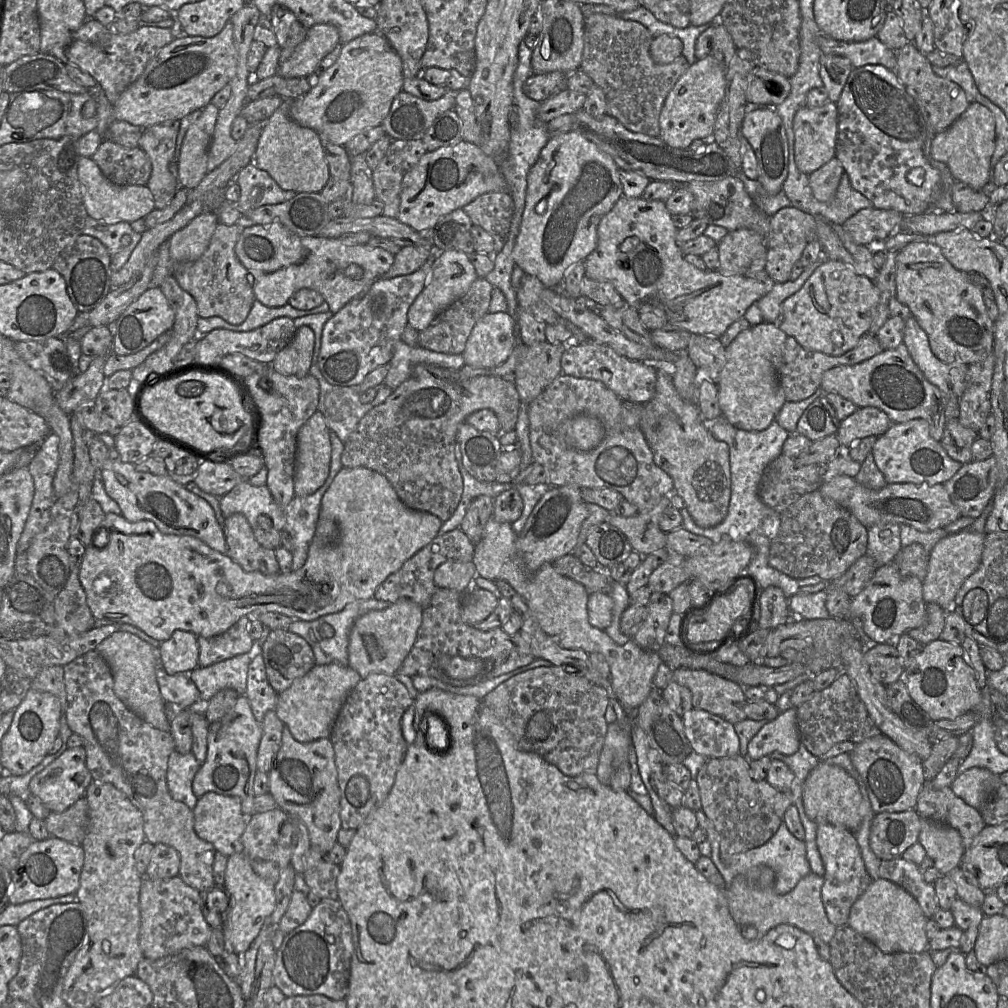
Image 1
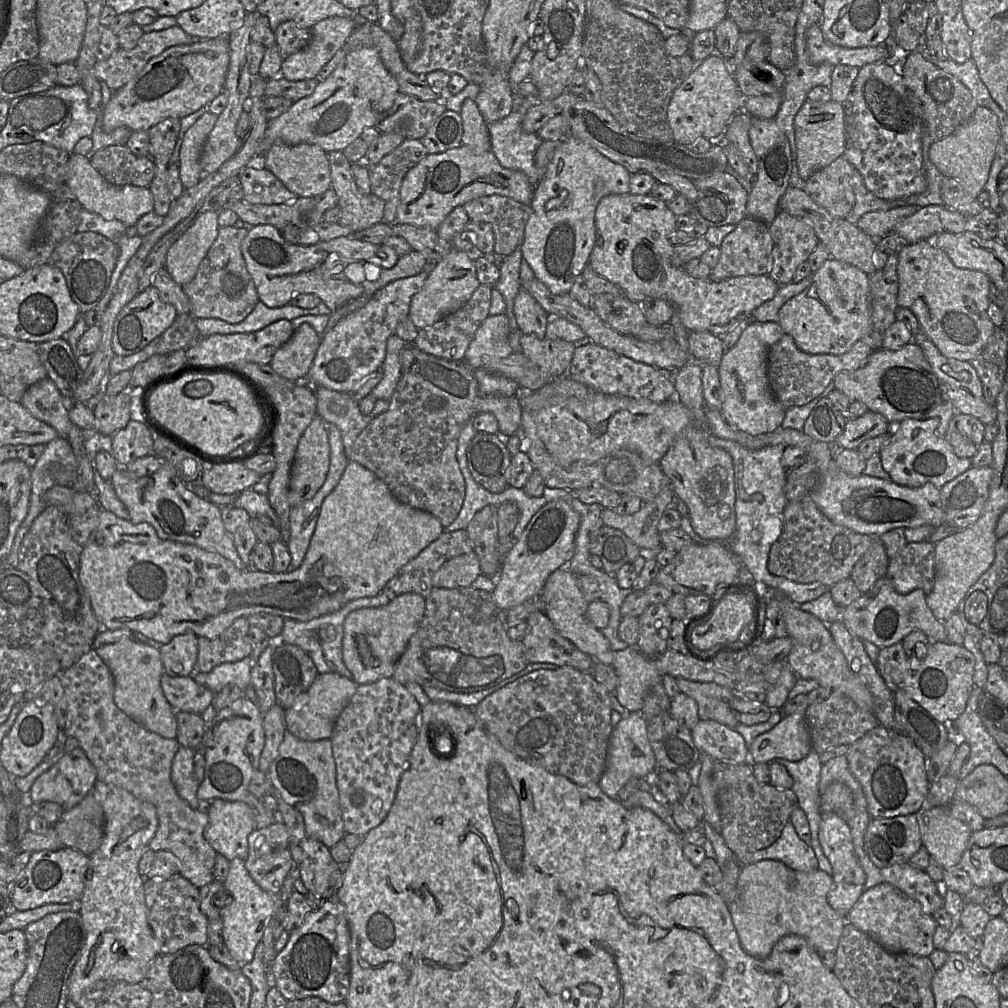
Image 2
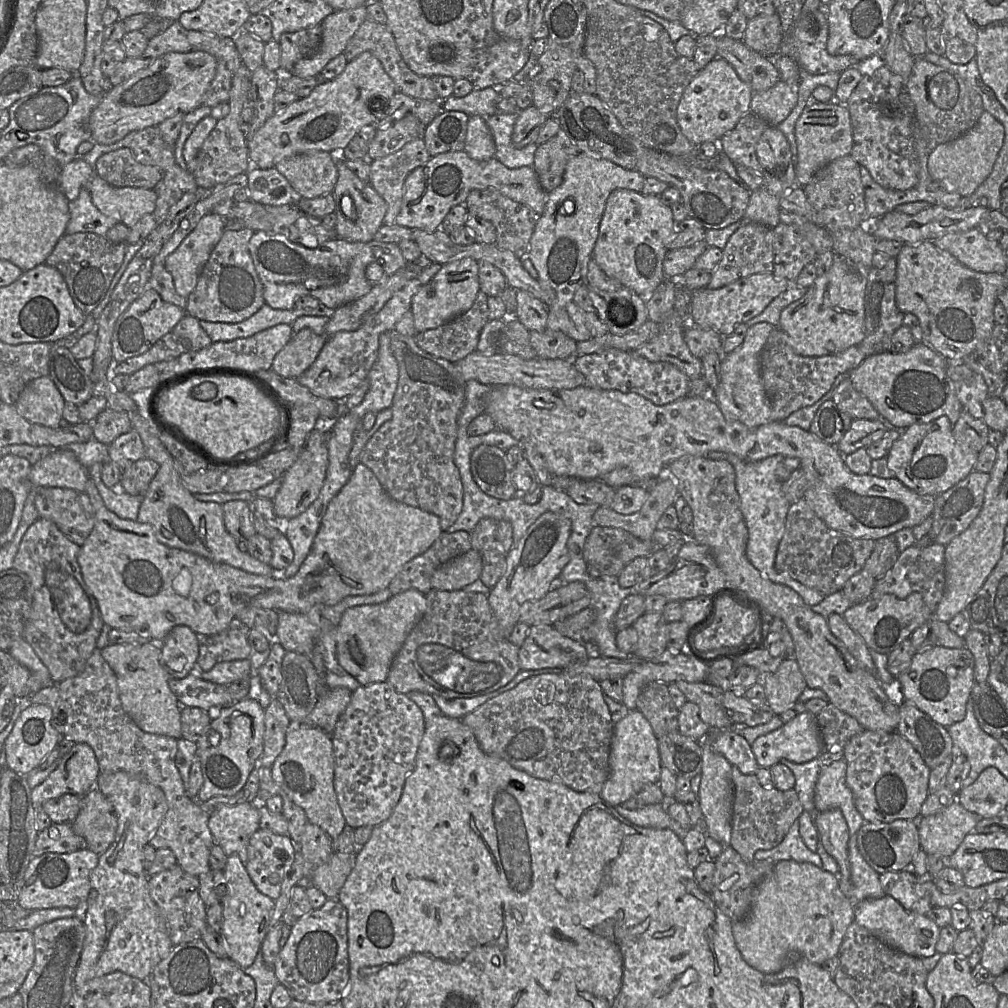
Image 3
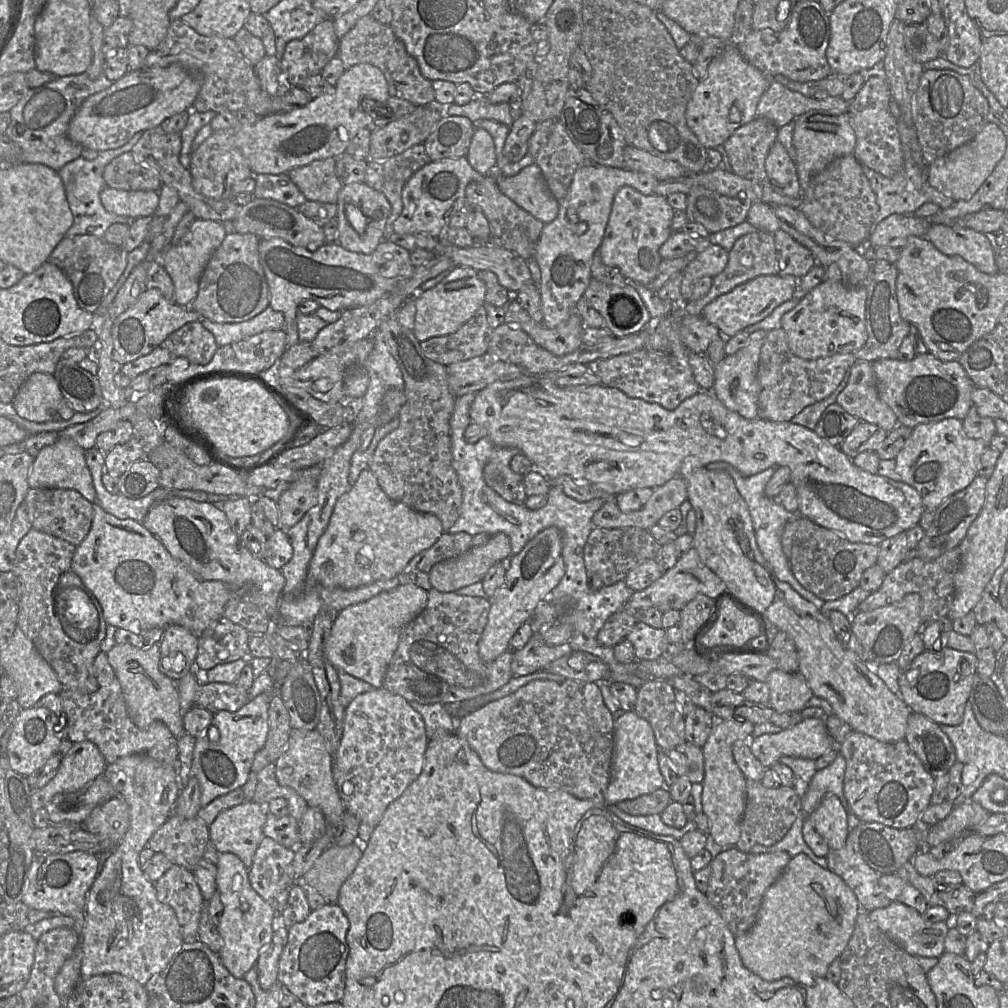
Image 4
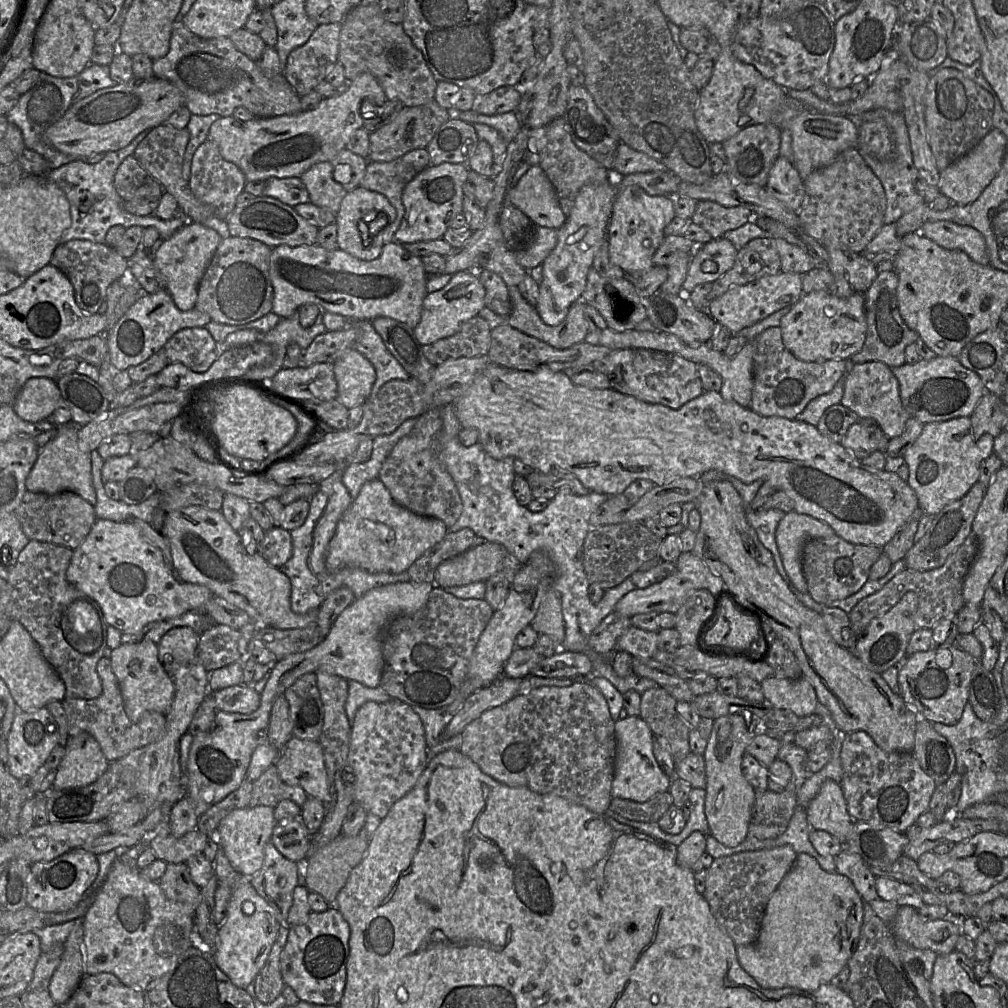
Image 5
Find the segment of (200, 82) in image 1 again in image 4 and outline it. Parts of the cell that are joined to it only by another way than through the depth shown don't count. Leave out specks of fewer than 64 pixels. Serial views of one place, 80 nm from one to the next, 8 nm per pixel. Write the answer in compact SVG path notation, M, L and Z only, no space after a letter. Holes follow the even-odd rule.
M180 65L129 71L111 87L83 101L67 131L68 138L98 152L125 145L134 134L158 127L171 116L191 110L201 83Z

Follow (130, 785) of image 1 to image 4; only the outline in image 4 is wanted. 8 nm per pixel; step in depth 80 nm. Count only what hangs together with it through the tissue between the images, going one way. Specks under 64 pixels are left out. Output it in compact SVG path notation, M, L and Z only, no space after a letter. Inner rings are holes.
M98 653L93 668L99 684L96 692L83 694L63 688L59 694L67 717L67 738L73 743L84 740L94 743L107 764L127 755L144 754L161 763L175 765L179 771L178 738L162 721L154 721L145 729L140 729L133 723L126 710L120 683L106 653ZM173 813L152 835L148 846L155 853L163 853L173 864L193 872L204 857L209 841L209 826L202 819L183 818Z

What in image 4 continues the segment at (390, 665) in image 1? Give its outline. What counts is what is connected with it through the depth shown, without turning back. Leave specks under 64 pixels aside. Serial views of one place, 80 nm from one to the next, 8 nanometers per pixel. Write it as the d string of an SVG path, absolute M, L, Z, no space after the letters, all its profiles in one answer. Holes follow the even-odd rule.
M399 584L365 602L346 607L337 614L331 627L325 647L327 660L337 670L368 682L374 688L383 687L401 632L425 609L427 602L428 591L415 584Z

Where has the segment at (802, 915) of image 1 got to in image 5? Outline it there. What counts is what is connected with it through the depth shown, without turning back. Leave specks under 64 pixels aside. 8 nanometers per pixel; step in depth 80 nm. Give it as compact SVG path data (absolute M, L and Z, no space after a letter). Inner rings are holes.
M799 853L766 905L755 942L737 945L738 962L763 988L817 989L847 966L859 939L863 915L863 899L848 877L828 873L815 858Z

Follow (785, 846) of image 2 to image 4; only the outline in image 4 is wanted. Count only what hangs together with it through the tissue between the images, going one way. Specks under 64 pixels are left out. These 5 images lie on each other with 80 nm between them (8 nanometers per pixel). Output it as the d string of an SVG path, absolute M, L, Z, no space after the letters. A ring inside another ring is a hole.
M801 812L787 834L779 842L772 846L755 845L751 848L749 853L763 854L785 851L791 856L791 858L798 854L805 854L821 868L827 869L828 862L826 857L816 856L804 841L802 828L806 818L808 818L808 815Z

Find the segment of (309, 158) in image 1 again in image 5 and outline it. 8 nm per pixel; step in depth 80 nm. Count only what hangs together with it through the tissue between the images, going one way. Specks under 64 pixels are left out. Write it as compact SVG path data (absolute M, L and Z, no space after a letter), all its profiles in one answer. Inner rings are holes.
M331 162L317 163L299 178L307 188L310 203L337 214L347 191L335 181Z

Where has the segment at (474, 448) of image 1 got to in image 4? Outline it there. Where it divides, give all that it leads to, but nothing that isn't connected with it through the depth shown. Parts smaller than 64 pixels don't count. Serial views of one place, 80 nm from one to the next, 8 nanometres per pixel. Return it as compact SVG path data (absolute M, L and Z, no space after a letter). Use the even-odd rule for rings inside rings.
M489 460L483 469L485 483L506 501L524 504L527 497L523 475L514 472L510 465Z

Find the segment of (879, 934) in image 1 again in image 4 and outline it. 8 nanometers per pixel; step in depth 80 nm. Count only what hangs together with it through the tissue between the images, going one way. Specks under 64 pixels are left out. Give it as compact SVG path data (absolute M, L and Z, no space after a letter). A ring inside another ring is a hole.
M891 902L885 908L870 911L869 917L893 941L899 944L907 953L913 956L937 957L944 952L944 939L949 928L955 927L955 917L947 921L930 922L923 918L917 910L901 902Z

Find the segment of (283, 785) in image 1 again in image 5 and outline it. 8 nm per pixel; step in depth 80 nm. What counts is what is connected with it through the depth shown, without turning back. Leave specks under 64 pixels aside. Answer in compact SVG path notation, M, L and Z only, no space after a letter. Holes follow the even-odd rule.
M291 737L274 765L287 785L300 786L308 797L324 804L330 801L324 753L319 741Z

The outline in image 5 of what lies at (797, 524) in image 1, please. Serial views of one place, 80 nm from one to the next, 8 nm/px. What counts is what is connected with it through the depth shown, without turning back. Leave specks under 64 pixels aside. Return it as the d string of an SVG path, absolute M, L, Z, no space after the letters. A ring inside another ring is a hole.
M837 534L807 541L803 547L802 568L808 593L822 605L829 605L832 601L856 593L869 580L870 569L881 553L880 547L854 544Z

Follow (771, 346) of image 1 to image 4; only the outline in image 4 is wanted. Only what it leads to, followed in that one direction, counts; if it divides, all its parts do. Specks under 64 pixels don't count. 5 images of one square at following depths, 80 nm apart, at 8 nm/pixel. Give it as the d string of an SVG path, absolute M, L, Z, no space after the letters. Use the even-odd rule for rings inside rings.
M757 330L750 334L745 346L732 355L725 356L713 366L714 385L712 393L731 411L746 419L758 418L758 398L760 384L758 381L758 365L760 351L768 331Z

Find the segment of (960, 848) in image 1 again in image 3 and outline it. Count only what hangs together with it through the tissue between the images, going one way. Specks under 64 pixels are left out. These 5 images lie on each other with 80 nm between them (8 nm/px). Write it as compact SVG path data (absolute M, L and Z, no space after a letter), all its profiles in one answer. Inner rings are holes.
M958 801L945 810L918 819L920 846L924 852L950 857L980 818Z

